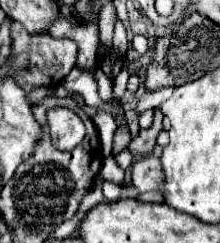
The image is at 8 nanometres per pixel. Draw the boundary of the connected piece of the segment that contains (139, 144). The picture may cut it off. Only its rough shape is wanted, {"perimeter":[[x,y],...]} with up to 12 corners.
{"perimeter":[[154,109],[154,123],[130,141],[132,155],[148,155],[162,131],[162,113]]}

